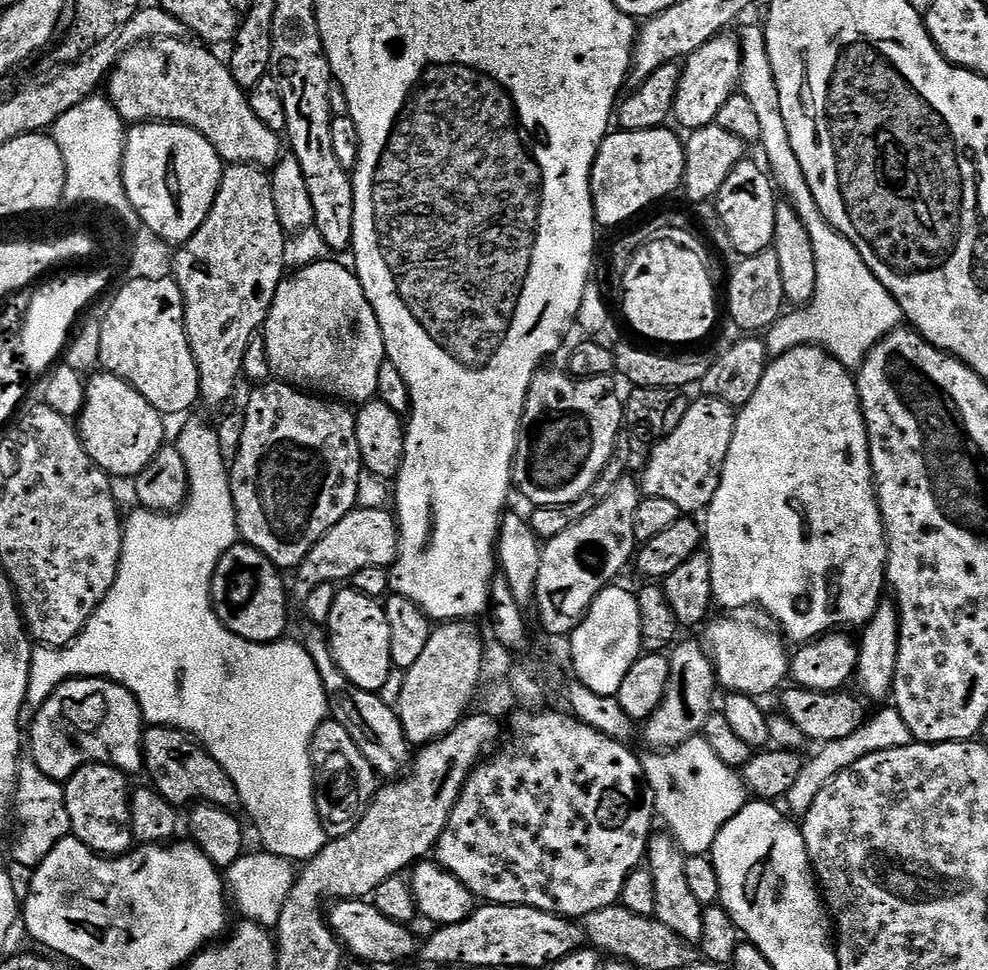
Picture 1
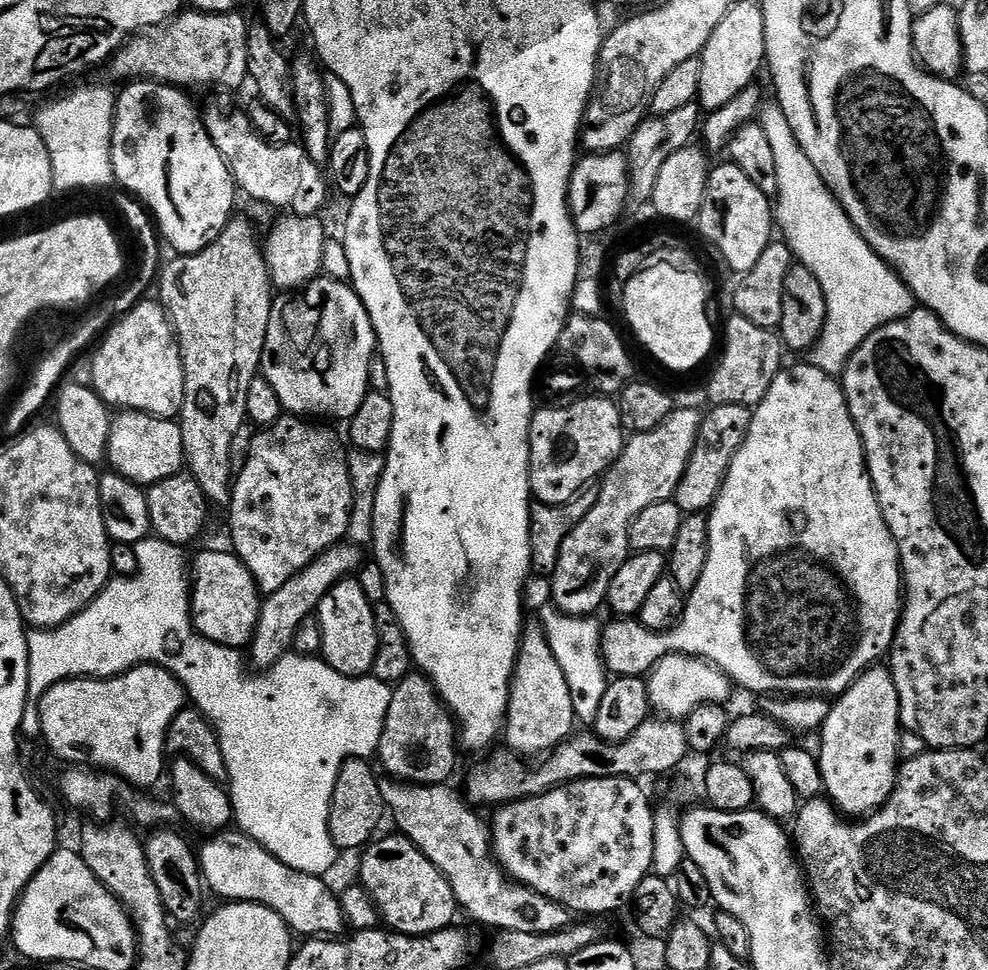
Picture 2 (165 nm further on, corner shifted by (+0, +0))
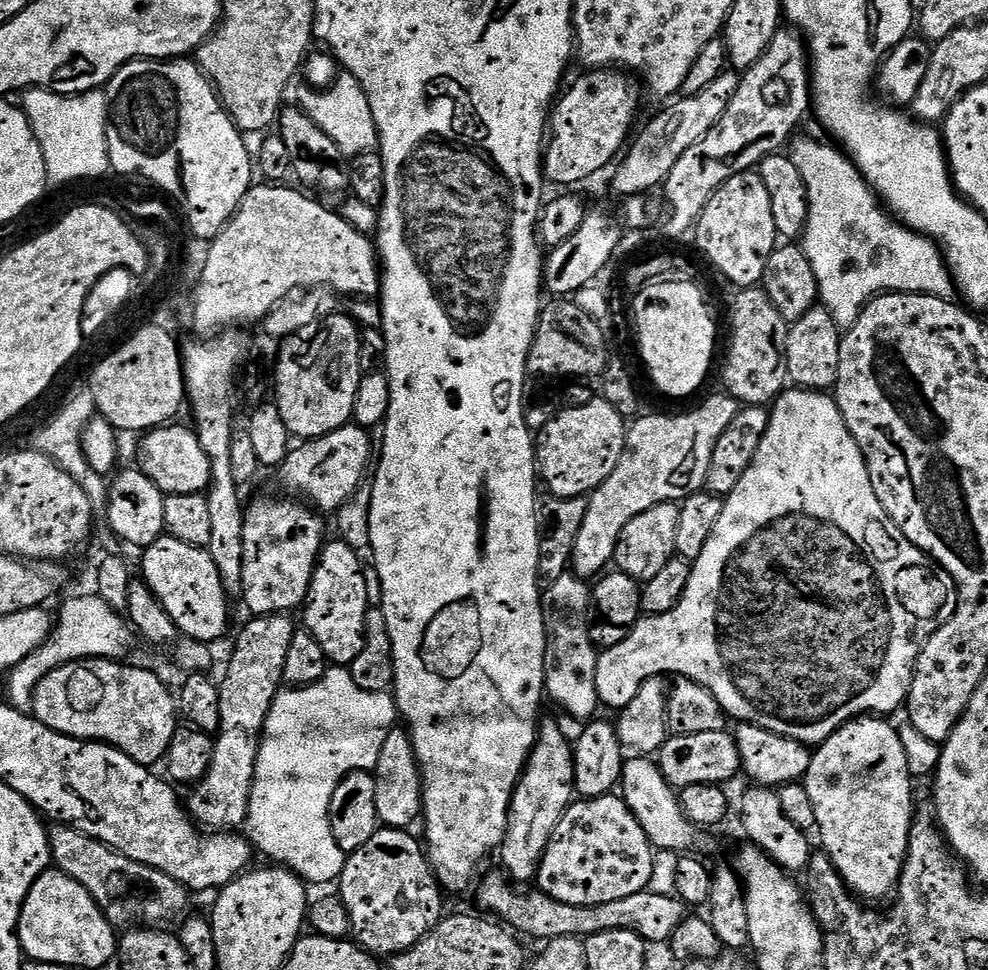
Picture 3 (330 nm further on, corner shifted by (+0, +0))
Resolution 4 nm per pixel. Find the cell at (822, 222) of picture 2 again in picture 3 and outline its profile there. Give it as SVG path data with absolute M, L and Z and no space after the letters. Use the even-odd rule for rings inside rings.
M797 135L791 141L790 155L794 166L798 168L798 174L802 174L802 182L805 183L806 194L808 195L808 221L804 227L802 247L806 258L810 262L810 266L814 268L814 278L820 284L819 303L832 315L836 325L842 330L852 328L854 322L858 322L864 307L872 301L873 296L886 292L917 292L923 296L937 296L943 300L952 300L957 295L957 290L952 282L952 274L948 270L948 265L944 263L944 257L941 256L939 248L927 236L921 236L919 232L911 232L909 228L905 228L899 220L893 218L885 211L876 193L872 191L872 187L864 181L864 176L861 175L856 165L844 155L843 151L837 150L831 143L828 143L829 145L819 144L818 141L811 140L808 136L799 136Z

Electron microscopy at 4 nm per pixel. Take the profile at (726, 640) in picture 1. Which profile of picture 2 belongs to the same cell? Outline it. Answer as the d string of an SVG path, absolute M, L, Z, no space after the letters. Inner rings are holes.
M672 652L655 665L647 677L650 708L662 718L683 721L699 704L727 705L734 693L734 685L728 675L699 656L687 656Z

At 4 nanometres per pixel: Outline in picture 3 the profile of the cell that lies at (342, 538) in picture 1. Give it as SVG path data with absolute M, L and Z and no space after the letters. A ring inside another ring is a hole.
M277 614L274 616L258 616L249 619L249 624L240 632L240 637L236 640L236 649L232 652L232 657L228 660L228 673L224 676L224 681L219 681L220 689L220 731L215 733L214 743L212 745L212 756L208 760L208 767L203 776L200 777L198 783L191 789L188 800L186 796L186 807L188 815L196 821L197 825L203 826L208 830L236 830L247 821L248 818L248 798L252 793L252 781L256 776L256 758L260 749L260 737L264 729L264 719L268 717L268 711L272 705L272 699L276 697L277 692L281 691L282 685L285 683L284 667L286 666L286 650L290 650L290 638L294 638L294 634L298 630L298 624L292 621L293 617L288 614Z

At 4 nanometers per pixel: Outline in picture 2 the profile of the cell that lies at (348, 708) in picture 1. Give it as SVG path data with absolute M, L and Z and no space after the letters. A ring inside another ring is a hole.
M395 778L385 779L380 786L380 793L384 799L384 807L387 815L390 817L390 820L392 816L393 822L396 823L395 831L399 833L399 835L404 836L422 854L426 854L426 858L430 858L430 862L434 862L434 866L438 866L438 870L445 876L446 879L448 879L450 886L454 890L457 905L459 905L463 911L465 908L465 910L468 911L478 923L485 924L488 928L496 928L492 930L499 930L500 932L521 932L522 934L554 934L558 930L565 928L566 925L573 923L573 913L569 912L566 906L562 906L558 902L554 902L550 898L546 898L542 894L538 894L534 890L530 890L525 884L519 884L519 882L512 879L512 877L500 867L500 863L496 861L496 857L492 854L492 838L490 835L489 825L485 823L485 821L484 824L480 821L480 816L476 813L479 811L477 811L473 805L469 804L467 799L465 799L459 791L457 792L458 793L456 793L455 790L452 789L452 786L449 786L448 784L429 784L425 786L422 784L401 782Z

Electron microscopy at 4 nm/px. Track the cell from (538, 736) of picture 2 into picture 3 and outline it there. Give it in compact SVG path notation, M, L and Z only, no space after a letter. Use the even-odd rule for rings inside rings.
M541 719L536 744L533 745L524 764L524 772L512 791L508 825L498 849L499 867L517 885L524 886L527 880L537 879L544 850L550 842L550 834L554 834L554 826L558 826L562 814L566 814L566 810L574 803L576 779L572 750L573 745L564 737L563 730L552 720Z

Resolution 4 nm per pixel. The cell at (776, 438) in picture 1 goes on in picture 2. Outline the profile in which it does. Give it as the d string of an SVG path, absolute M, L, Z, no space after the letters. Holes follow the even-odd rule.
M807 362L796 364L793 368L789 366L781 367L780 373L774 378L774 382L770 386L770 390L766 390L766 398L762 398L762 402L757 404L750 422L750 430L746 434L746 438L742 442L742 446L738 450L738 454L734 458L734 462L730 466L730 470L724 479L724 485L720 488L720 497L716 499L715 504L710 509L708 521L710 522L710 554L706 558L706 570L702 570L702 578L698 582L698 586L694 586L694 590L687 597L684 616L680 619L679 624L675 628L671 628L669 632L651 632L640 625L639 619L636 618L616 618L613 624L605 623L601 631L600 654L603 656L604 667L613 677L617 676L644 676L652 671L662 658L666 658L672 652L681 652L687 656L699 656L702 660L707 660L709 664L720 668L731 678L733 685L737 689L745 688L748 692L768 692L764 694L779 694L784 698L839 698L848 687L853 684L865 670L873 667L877 662L889 655L892 650L892 643L896 637L896 627L900 625L900 610L902 607L902 573L900 570L900 555L898 554L898 546L894 542L894 534L890 534L890 526L886 526L886 518L882 518L882 510L880 503L876 497L876 491L872 485L872 479L868 473L868 465L864 462L864 443L858 434L858 426L854 422L854 418L848 409L848 403L844 397L844 390L841 381L837 377L826 374L822 370L818 370L815 366Z

